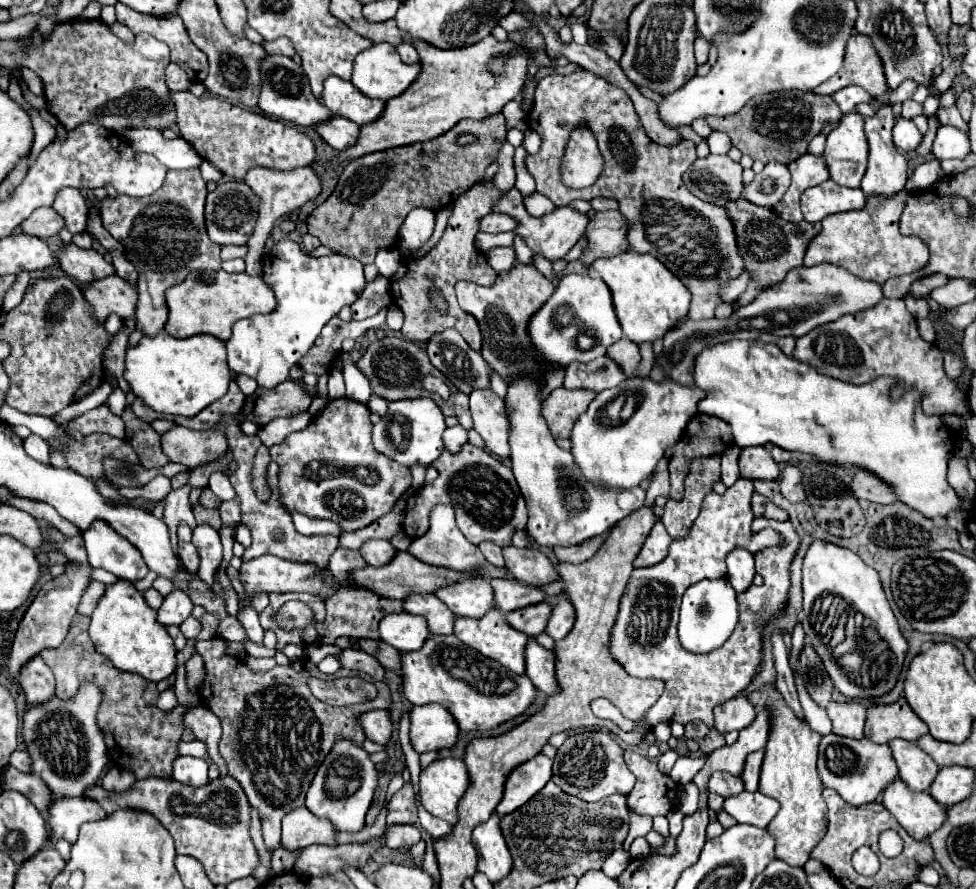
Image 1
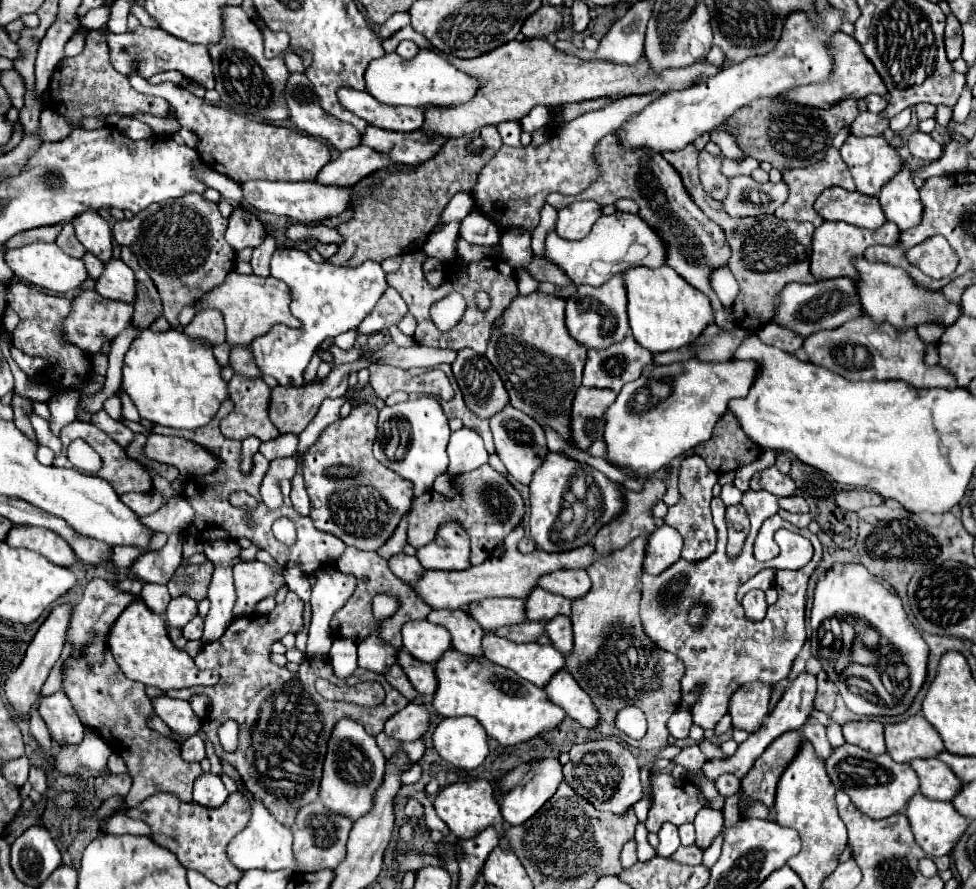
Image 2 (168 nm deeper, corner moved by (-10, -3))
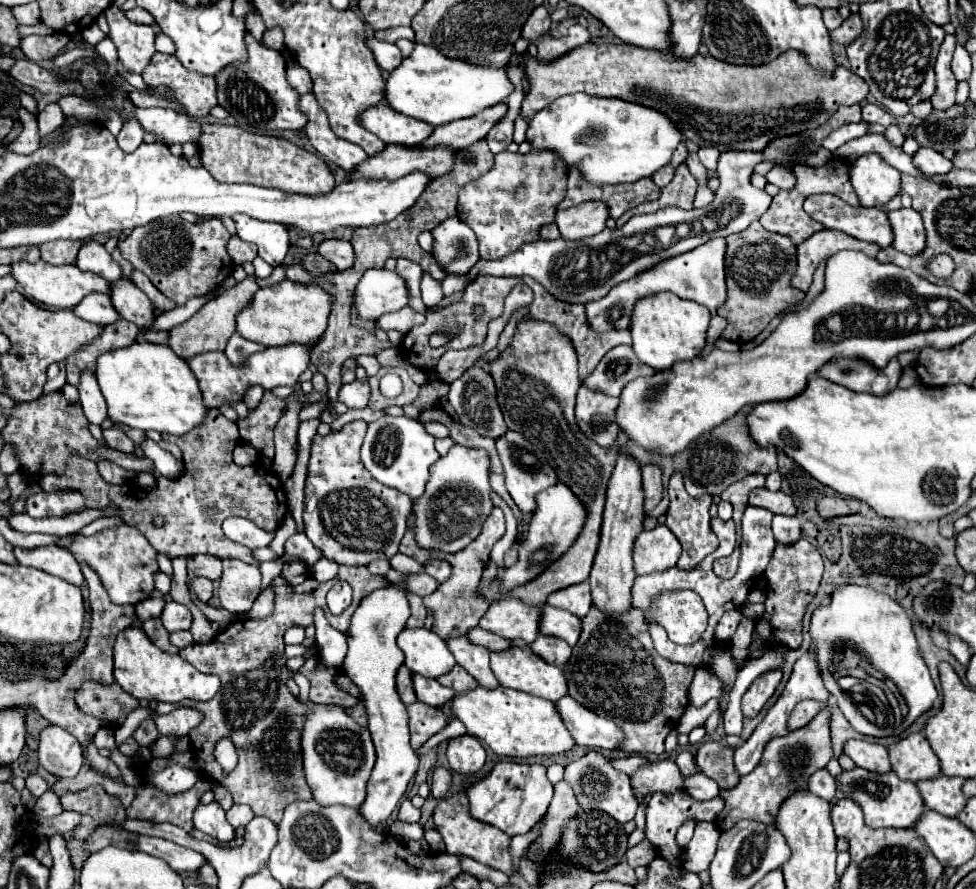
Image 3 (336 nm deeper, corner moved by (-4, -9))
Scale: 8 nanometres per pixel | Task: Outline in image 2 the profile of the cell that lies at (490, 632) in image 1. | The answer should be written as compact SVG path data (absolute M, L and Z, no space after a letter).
M486 632L482 646L488 660L498 666L510 668L512 672L522 676L522 680L528 680L538 688L544 688L552 680L552 676L556 676L556 672L564 668L564 656L550 644L516 644Z

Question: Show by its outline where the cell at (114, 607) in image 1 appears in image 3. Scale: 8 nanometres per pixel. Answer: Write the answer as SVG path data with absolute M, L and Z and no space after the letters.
M136 624L128 626L116 636L114 680L138 700L156 700L156 702L180 702L184 698L204 702L214 698L214 694L220 690L218 676L202 674L190 662L184 662L180 656L164 654Z

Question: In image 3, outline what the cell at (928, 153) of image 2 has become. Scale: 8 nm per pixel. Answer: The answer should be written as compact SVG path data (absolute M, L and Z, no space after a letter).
M918 148L914 154L914 164L924 172L924 174L944 174L952 168L952 162L946 160L940 152L932 148Z

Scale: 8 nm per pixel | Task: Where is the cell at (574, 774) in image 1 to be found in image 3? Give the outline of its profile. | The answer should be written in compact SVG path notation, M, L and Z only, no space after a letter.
M590 750L582 758L570 762L564 770L564 780L572 786L576 800L582 810L600 810L604 814L610 814L616 822L626 824L628 820L634 818L638 802L632 796L632 786L630 786L630 776L616 770L612 766L612 760L606 758L602 752Z

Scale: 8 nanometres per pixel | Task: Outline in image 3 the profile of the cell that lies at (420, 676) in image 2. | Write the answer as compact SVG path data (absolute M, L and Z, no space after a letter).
M412 674L412 684L414 684L414 692L416 692L418 700L428 706L434 706L434 708L446 704L448 698L452 698L452 694L456 694L452 688L438 684L438 680L424 678L420 674Z

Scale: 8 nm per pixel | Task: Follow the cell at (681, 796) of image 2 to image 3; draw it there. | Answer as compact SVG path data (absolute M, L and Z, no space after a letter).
M678 790L674 794L652 794L646 806L646 838L654 844L658 856L668 858L674 866L680 866L682 864L680 848L676 846L676 840L674 840L678 828L688 820L714 820L722 812L722 808L724 808L722 796L702 802L692 798L686 790Z

